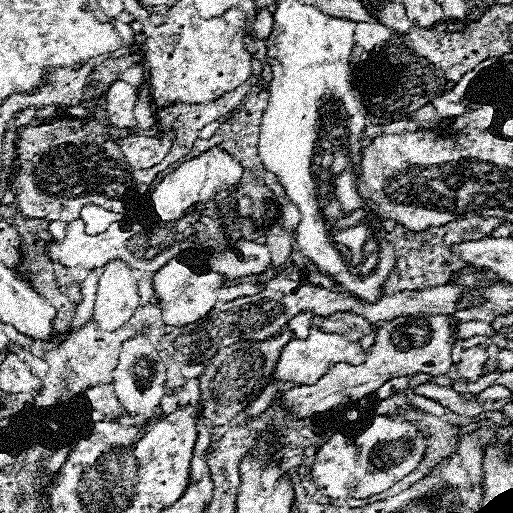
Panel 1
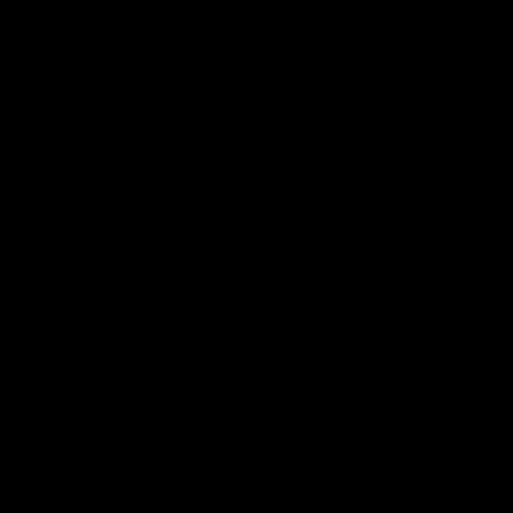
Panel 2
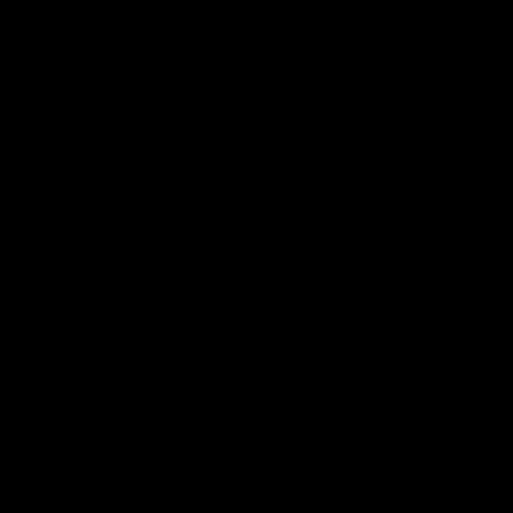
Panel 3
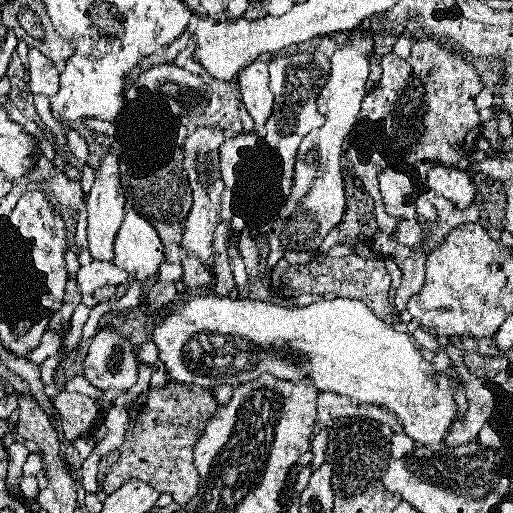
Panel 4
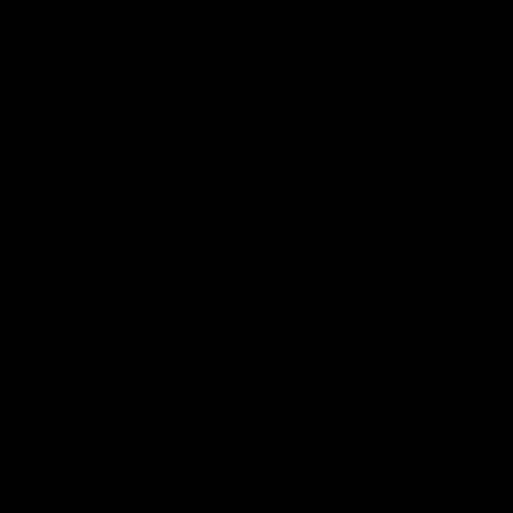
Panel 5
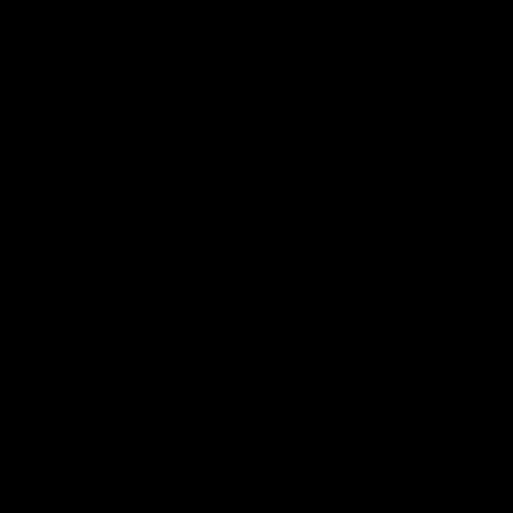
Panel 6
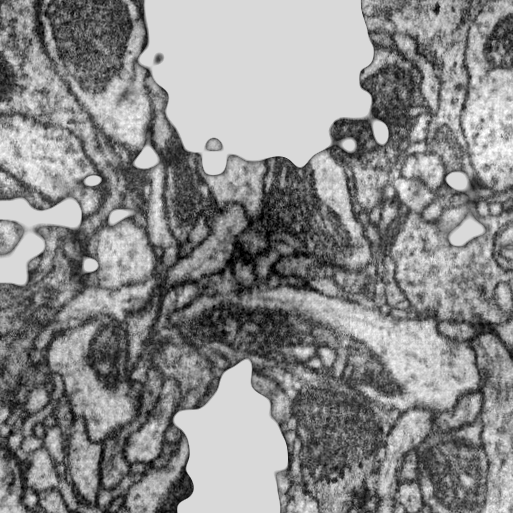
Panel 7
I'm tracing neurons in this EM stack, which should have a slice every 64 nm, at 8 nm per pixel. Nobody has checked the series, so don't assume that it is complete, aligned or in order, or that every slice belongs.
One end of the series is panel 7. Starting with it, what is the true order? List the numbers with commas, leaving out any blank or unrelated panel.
7, 1, 4

